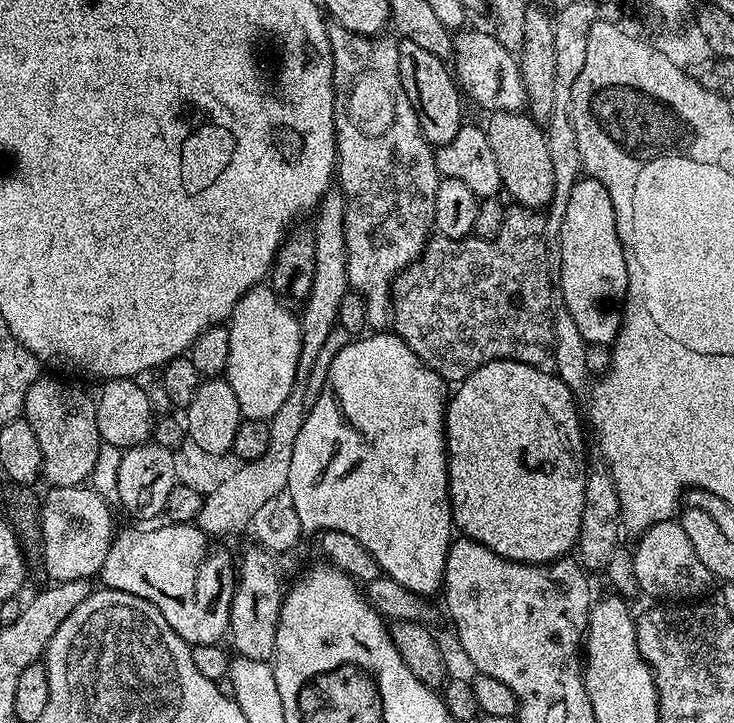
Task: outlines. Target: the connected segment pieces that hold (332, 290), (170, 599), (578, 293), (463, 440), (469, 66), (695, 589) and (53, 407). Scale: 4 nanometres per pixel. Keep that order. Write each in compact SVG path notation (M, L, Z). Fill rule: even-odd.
M330 190L320 202L318 215L315 217L314 231L316 249L314 250L314 286L300 316L300 361L296 371L297 381L305 382L310 378L318 354L325 345L333 327L337 325L338 306L349 292L348 275L346 274L346 238L344 237L344 194L339 190ZM304 311L304 312L303 312Z
M168 523L162 530L151 531L150 533L140 533L135 527L128 526L125 532L117 531L112 539L112 545L109 548L109 553L106 554L105 564L100 568L98 573L99 579L102 581L103 587L113 588L119 592L129 592L138 598L142 598L146 602L150 602L162 614L162 618L166 618L166 622L170 622L172 629L176 631L188 645L194 644L215 644L225 639L228 631L228 619L230 618L230 602L232 595L236 589L236 577L238 575L237 565L234 563L234 556L231 556L226 549L223 548L223 543L217 542L213 537L207 536L201 528L197 528L195 523L191 524L174 524Z
M580 178L570 192L570 202L567 203L566 216L562 221L561 242L561 272L558 277L558 294L563 297L565 306L577 323L581 336L588 344L611 345L616 339L622 319L619 311L611 312L611 308L621 303L628 289L628 271L624 247L618 238L618 226L614 214L614 202L610 202L610 194L600 180Z
M495 360L490 362L486 366L482 366L478 370L474 370L474 374L470 374L464 380L459 381L455 385L456 393L451 393L450 399L446 404L446 411L444 413L444 447L448 450L448 500L452 504L452 522L457 529L460 528L465 537L474 542L478 542L482 546L486 546L494 554L498 554L502 558L507 560L513 560L519 564L546 564L550 565L552 561L559 560L561 558L567 557L569 553L577 547L577 540L579 539L580 527L582 526L582 514L583 514L583 500L586 494L586 482L589 469L584 464L584 436L580 433L580 420L582 424L582 416L576 413L576 400L574 392L568 388L566 382L559 379L556 374L551 371L543 372L545 369L543 367L537 366L535 364L523 364L517 360Z
M457 31L454 36L454 72L463 95L488 108L489 113L523 111L528 95L522 83L519 59L491 31L466 31Z
M663 520L655 523L639 535L636 548L633 547L634 572L637 575L640 592L652 598L678 598L688 600L706 591L714 582L713 574L702 564L690 538L679 521Z
M44 374L30 386L22 416L32 427L34 434L38 434L38 446L42 446L44 451L43 479L48 479L47 483L57 488L83 485L94 470L94 462L97 461L102 443L93 397L88 397L80 388L71 388Z

